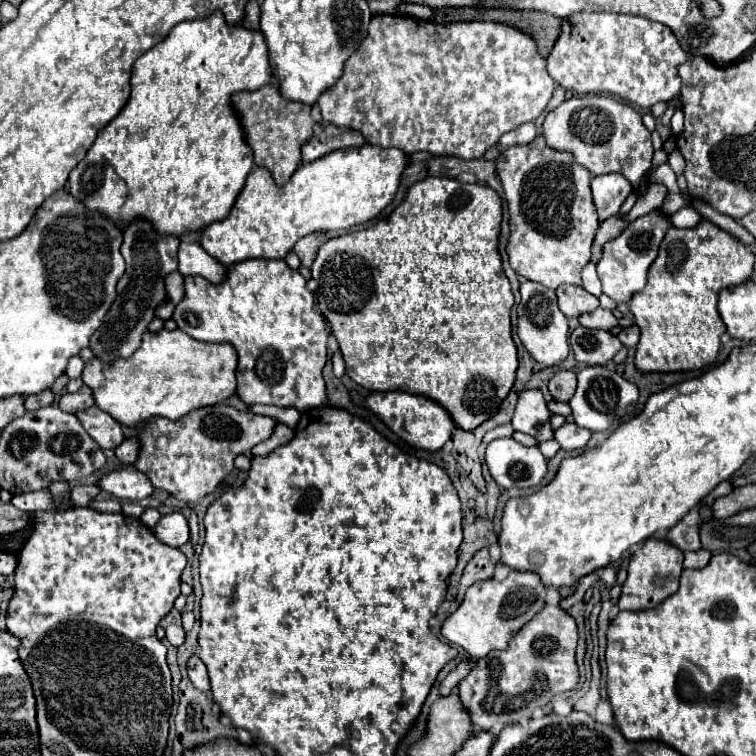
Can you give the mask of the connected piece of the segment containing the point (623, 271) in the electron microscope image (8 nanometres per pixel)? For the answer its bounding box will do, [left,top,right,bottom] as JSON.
[598,210,672,302]

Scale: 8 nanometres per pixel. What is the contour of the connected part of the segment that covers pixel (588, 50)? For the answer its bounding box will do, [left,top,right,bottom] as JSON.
[548,14,688,108]

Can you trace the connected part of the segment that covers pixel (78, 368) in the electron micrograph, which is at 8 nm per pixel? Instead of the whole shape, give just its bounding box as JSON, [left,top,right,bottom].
[66,356,84,380]

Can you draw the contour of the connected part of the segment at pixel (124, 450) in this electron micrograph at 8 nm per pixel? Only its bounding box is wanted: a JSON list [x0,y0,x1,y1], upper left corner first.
[114,438,138,464]

